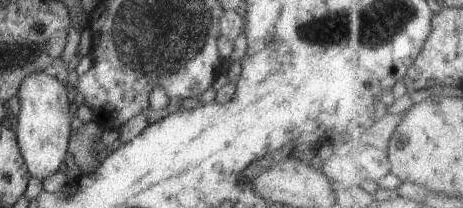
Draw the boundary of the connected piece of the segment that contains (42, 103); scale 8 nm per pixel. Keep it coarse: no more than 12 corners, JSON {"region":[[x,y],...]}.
{"region":[[48,71],[26,76],[16,133],[43,181],[71,162],[75,108]]}

